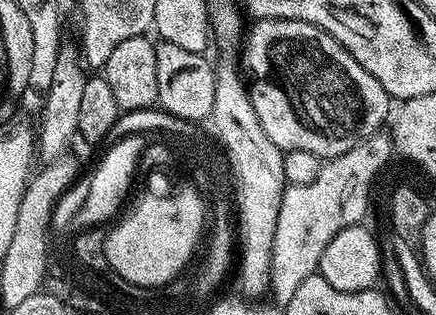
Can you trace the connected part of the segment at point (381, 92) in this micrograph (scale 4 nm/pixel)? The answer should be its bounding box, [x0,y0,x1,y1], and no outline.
[243,18,388,160]

